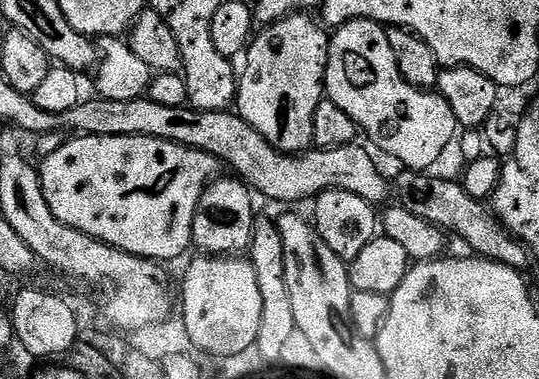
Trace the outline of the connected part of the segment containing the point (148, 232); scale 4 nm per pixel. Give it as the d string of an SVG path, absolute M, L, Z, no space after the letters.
M78 135L70 138L63 141L56 153L45 156L40 163L44 201L48 201L48 209L56 213L56 221L107 243L109 247L129 255L139 255L141 259L167 261L178 259L186 250L191 250L196 209L206 186L219 174L218 160L200 149L143 135Z

